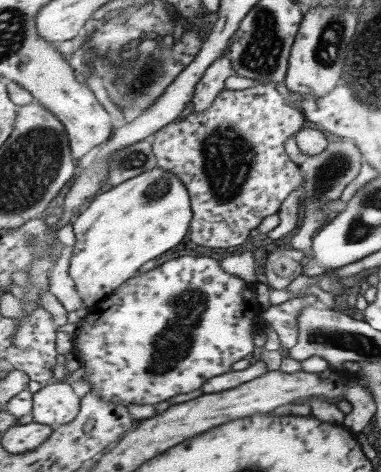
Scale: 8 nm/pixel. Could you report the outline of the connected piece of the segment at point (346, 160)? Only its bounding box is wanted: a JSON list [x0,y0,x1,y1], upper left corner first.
[287,136,364,257]

